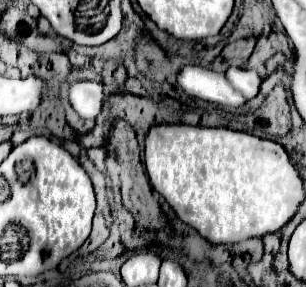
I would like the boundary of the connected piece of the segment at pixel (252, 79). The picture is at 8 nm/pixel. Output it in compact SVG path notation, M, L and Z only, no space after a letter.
M230 67L226 71L228 81L234 85L234 89L238 89L246 99L254 99L260 91L260 83L262 77L254 71L254 69L238 69L238 67Z

